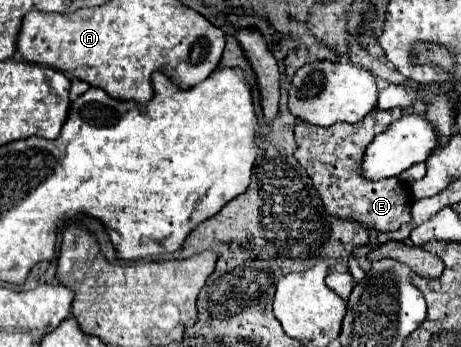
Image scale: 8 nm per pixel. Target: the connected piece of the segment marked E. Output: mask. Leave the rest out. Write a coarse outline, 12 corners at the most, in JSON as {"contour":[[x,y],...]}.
{"contour":[[400,108],[296,124],[296,160],[326,212],[378,232],[410,222],[410,186],[362,180]]}

